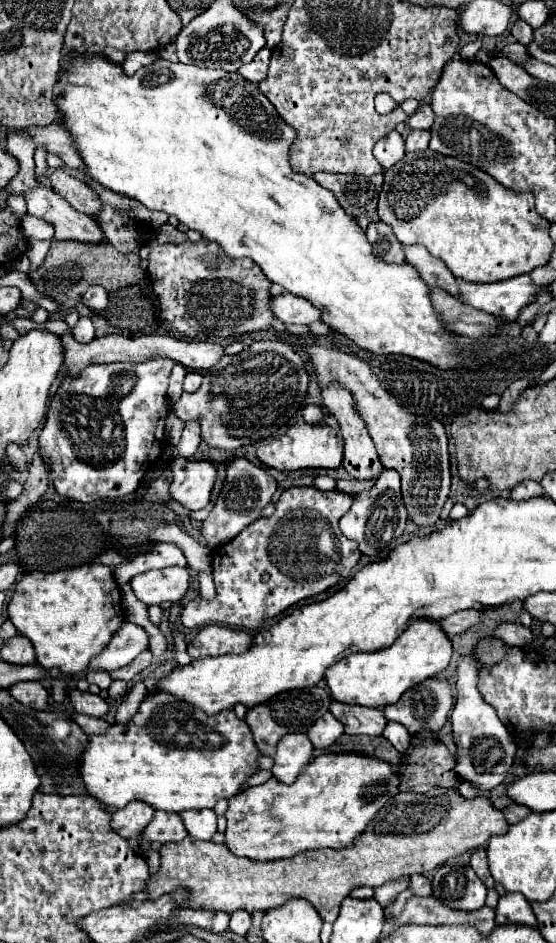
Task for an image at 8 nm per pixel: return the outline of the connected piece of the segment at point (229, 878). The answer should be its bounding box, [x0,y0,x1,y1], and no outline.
[147,787,507,923]

